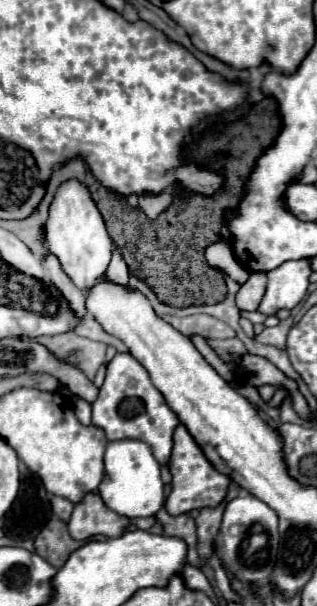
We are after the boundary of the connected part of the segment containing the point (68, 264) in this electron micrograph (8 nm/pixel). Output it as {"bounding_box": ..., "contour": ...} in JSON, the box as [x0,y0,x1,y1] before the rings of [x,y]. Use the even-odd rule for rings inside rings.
{"bounding_box":[45,179,113,293],"contour":[[[67,179],[57,187],[57,193],[49,205],[49,219],[45,223],[45,239],[49,245],[49,251],[57,255],[61,261],[65,273],[73,279],[73,283],[85,293],[101,275],[105,275],[109,259],[111,259],[111,247],[113,241],[105,229],[103,217],[91,199],[91,193],[87,185],[83,185],[79,179]]]}

